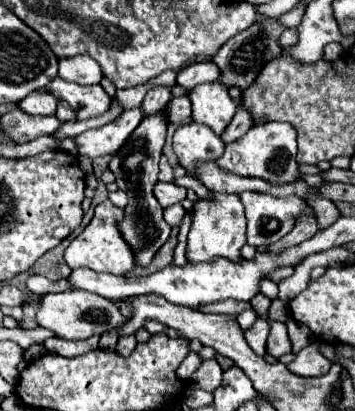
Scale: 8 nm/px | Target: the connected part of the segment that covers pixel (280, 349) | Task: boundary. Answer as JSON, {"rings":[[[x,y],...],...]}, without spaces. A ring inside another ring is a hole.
{"rings":[[[271,322],[271,332],[267,338],[267,352],[275,358],[291,352],[291,340],[287,334],[287,326],[283,322]]]}

